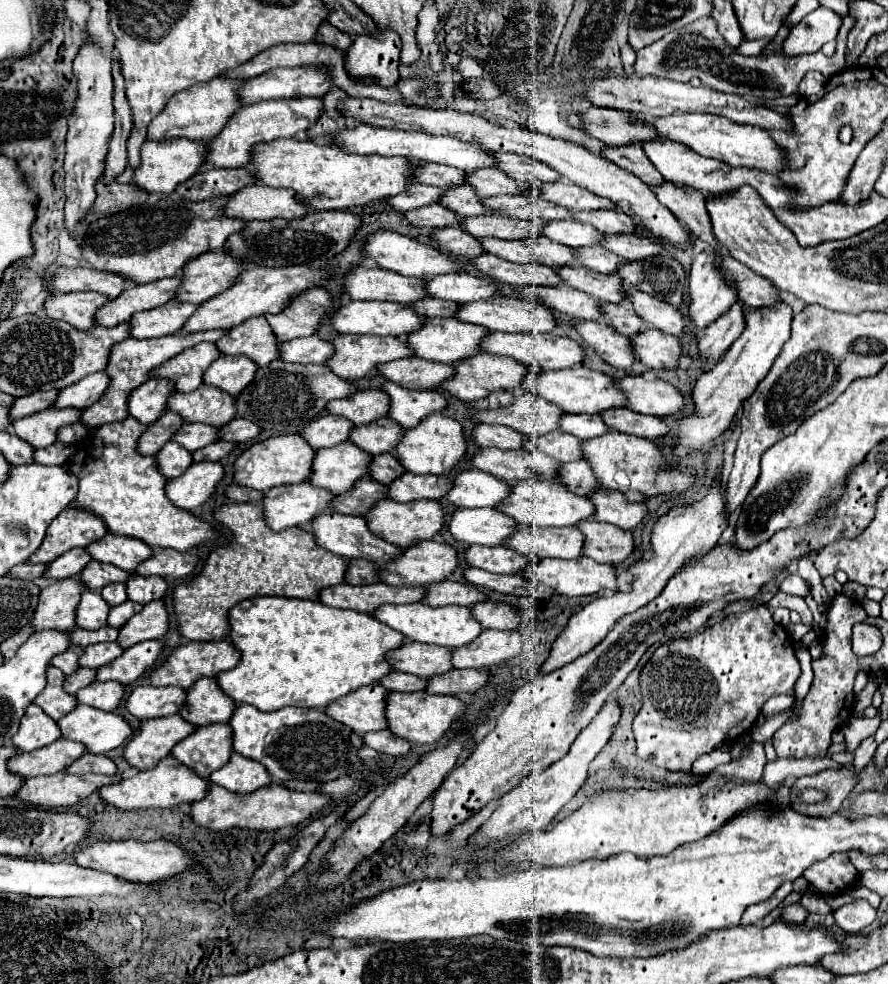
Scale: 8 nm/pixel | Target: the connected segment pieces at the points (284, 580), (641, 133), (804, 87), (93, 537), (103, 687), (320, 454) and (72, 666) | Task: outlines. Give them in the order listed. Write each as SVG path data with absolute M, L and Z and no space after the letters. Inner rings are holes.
M231 503L221 505L215 509L213 517L229 531L229 539L223 541L219 547L215 547L201 569L199 575L195 575L189 581L181 581L173 589L173 609L177 615L177 631L183 639L189 641L215 641L225 639L229 633L227 623L227 611L237 605L243 599L255 597L255 595L281 595L281 597L297 597L297 599L317 599L319 591L323 587L331 587L337 583L343 583L345 575L345 559L337 557L333 553L327 553L319 545L315 545L313 535L307 529L301 527L289 527L285 531L273 533L267 529L263 521L263 511L259 503Z
M591 107L581 113L581 119L585 123L585 131L605 143L625 145L627 141L643 143L661 139L659 133L655 133L655 129L647 129L647 125L631 125L629 111Z
M809 71L805 77L803 77L803 81L801 81L801 85L799 85L799 95L815 95L815 93L819 93L821 89L823 89L823 83L827 83L827 79L821 75L821 73L815 73L815 71Z
M65 509L55 517L55 521L47 529L47 537L39 547L39 553L31 557L27 563L51 563L59 555L67 553L75 547L87 547L93 541L99 541L107 533L103 521L87 511Z
M93 681L91 685L79 689L75 699L81 705L91 705L101 711L113 711L121 703L123 691L125 691L125 687L117 681L105 681L105 683Z
M349 441L331 449L317 449L315 461L311 463L311 477L307 481L335 495L345 493L357 479L369 475L369 461L371 455Z
M69 645L65 653L61 653L59 657L53 657L53 659L51 659L51 665L57 667L57 669L61 669L65 675L71 675L71 673L79 667L77 659L79 659L81 653L83 653L81 647L77 647L77 645Z

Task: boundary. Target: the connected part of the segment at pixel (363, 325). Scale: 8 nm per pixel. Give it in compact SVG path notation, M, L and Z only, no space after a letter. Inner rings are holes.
M349 301L341 305L331 315L331 327L337 333L359 333L359 335L407 335L421 327L425 317L417 315L409 305L391 303L391 301ZM357 329L357 331L351 331Z

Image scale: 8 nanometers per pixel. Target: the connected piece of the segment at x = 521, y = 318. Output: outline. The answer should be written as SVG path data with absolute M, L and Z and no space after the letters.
M499 295L491 297L489 301L473 301L467 305L459 305L459 313L455 313L455 317L459 321L467 321L467 323L475 323L475 325L491 323L491 325L483 325L483 327L491 329L491 331L509 331L509 333L535 333L535 331L549 333L557 325L555 315L539 301L509 299L509 297L499 297Z

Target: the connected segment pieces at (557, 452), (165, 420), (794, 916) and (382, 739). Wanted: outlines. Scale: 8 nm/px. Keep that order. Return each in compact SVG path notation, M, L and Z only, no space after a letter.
M563 431L545 433L539 437L527 437L527 441L523 443L523 449L527 449L527 451L535 449L535 451L547 453L549 457L555 457L555 461L559 461L559 463L581 459L579 439L569 433L563 433Z
M165 411L155 423L151 423L147 427L147 431L139 437L139 453L143 455L155 455L169 439L171 435L183 425L183 421L179 419L179 415L175 415L173 411Z
M791 903L791 905L787 905L787 907L781 909L781 917L783 917L785 921L789 921L789 923L803 923L807 915L809 915L809 913L807 913L799 903Z
M381 729L381 731L371 731L363 735L363 741L367 747L379 751L379 753L387 753L387 755L405 755L409 751L409 743L397 735L393 735L389 729Z

